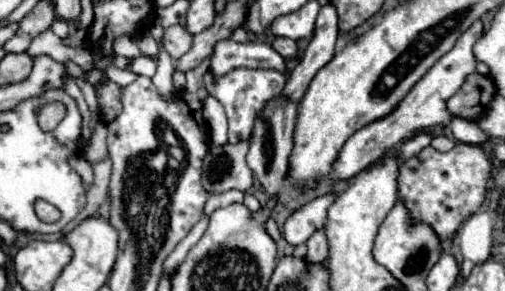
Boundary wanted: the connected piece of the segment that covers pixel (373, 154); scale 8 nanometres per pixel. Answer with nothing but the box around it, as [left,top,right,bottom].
[331,21,483,179]

